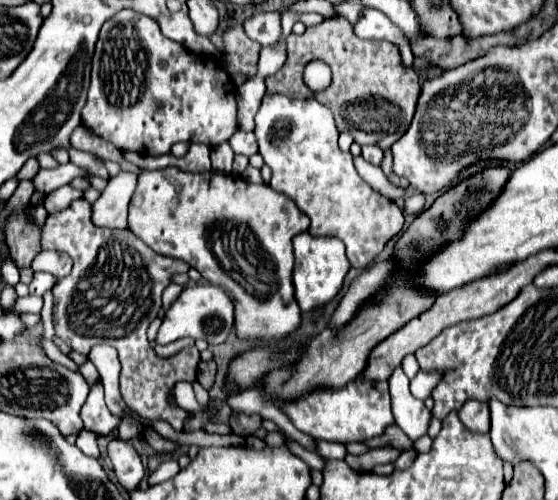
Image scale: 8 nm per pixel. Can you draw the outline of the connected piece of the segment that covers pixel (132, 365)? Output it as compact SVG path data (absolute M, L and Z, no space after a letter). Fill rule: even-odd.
M84 198L74 200L68 210L46 218L42 242L44 250L66 252L74 262L70 276L52 288L56 336L84 356L88 356L96 340L112 340L122 366L120 394L126 406L150 422L164 420L176 432L182 432L190 412L170 404L170 396L178 382L196 382L200 352L196 346L190 346L172 358L158 358L146 338L146 330L160 310L162 290L170 284L170 276L174 272L188 272L190 266L156 254L130 230L100 230L92 226L90 204Z

